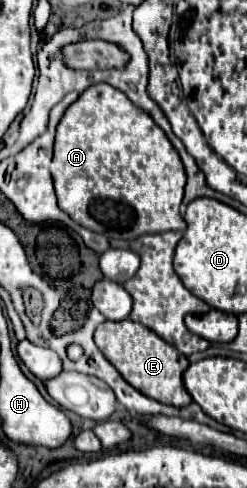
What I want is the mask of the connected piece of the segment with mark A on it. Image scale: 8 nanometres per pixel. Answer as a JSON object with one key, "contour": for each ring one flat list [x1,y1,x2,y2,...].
{"contour":[[109,84,89,86,65,110,57,126,51,174,59,208,67,212,77,224,93,232,101,232,107,238,135,240,143,234,185,230,185,220,179,212,185,188,185,170,177,150,145,110,131,104,131,100,121,90,115,90]]}

